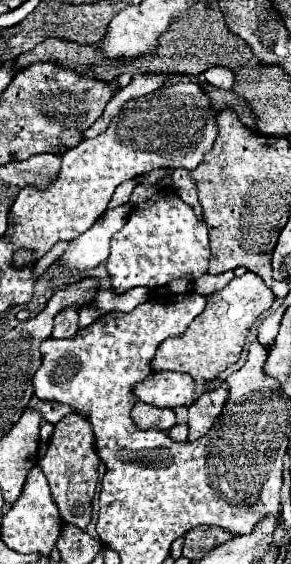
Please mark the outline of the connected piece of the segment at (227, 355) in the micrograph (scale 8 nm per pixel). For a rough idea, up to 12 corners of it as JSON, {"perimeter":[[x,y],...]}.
{"perimeter":[[247,271],[207,295],[151,369],[215,379],[275,299]]}

